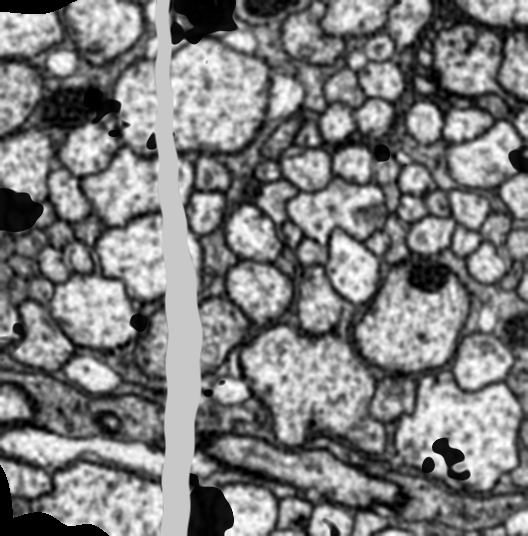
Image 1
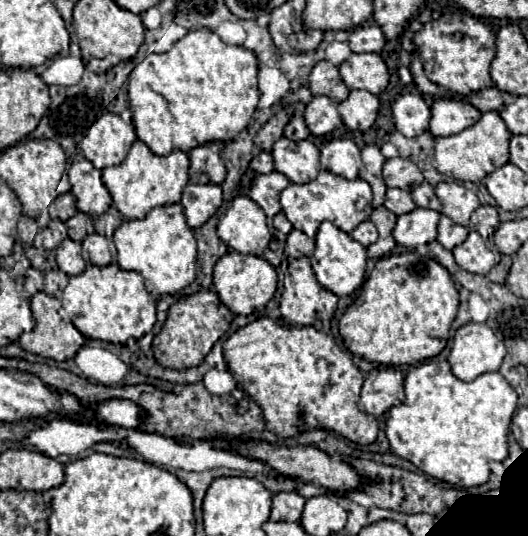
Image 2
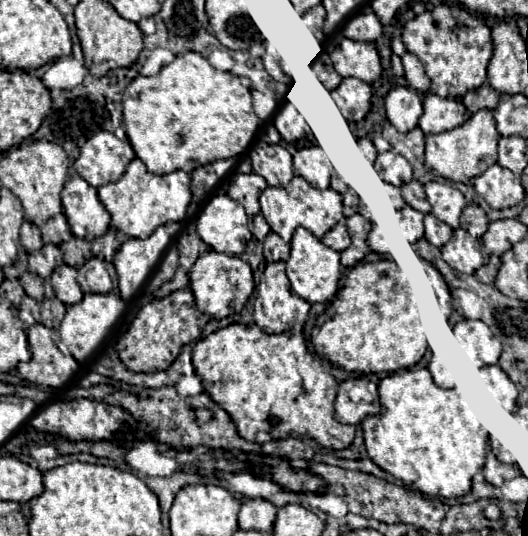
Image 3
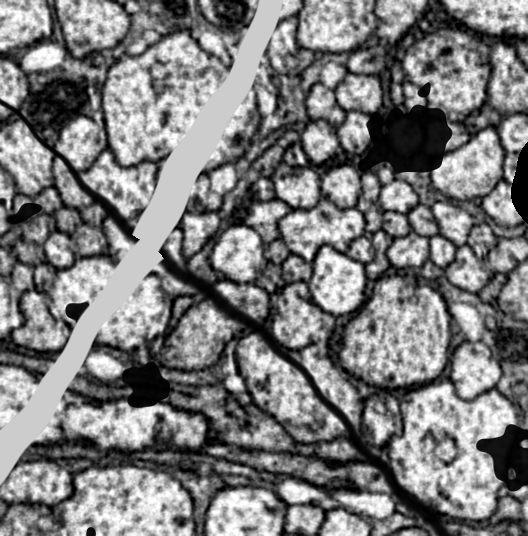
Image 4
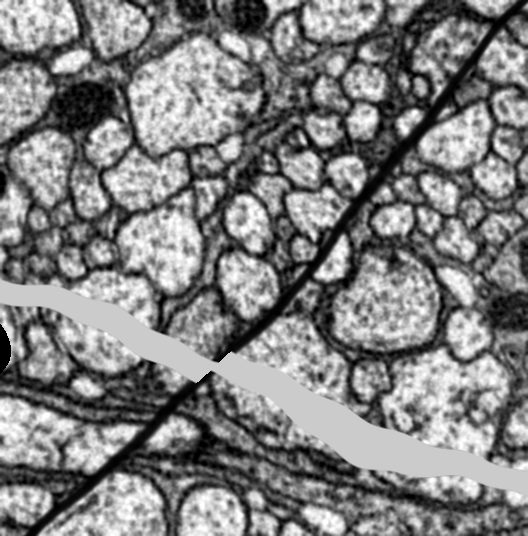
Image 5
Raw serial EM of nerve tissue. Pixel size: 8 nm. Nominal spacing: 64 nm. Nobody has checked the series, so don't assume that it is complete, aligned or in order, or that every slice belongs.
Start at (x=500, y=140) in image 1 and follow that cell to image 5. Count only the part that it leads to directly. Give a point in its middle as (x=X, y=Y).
(x=458, y=143)

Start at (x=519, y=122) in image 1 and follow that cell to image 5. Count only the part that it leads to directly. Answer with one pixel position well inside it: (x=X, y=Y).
(x=511, y=107)

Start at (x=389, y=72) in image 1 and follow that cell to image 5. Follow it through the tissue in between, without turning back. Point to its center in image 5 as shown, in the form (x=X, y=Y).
(x=362, y=83)

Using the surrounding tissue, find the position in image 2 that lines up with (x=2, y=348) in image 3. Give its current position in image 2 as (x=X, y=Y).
(x=4, y=318)

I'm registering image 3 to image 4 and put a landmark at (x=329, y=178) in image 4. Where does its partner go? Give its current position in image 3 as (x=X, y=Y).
(x=299, y=157)

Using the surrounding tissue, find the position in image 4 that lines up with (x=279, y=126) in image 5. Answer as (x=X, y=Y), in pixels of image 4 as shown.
(x=275, y=145)

